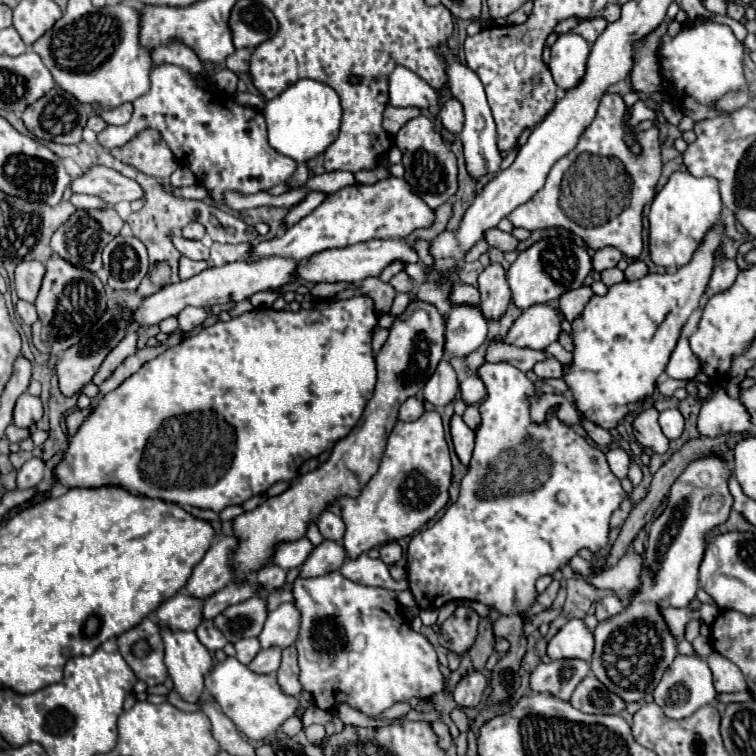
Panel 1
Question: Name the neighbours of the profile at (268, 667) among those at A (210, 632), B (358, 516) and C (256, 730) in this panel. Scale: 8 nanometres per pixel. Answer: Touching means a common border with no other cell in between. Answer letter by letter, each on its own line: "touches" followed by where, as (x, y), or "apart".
A: apart
B: apart
C: touches (259, 673)

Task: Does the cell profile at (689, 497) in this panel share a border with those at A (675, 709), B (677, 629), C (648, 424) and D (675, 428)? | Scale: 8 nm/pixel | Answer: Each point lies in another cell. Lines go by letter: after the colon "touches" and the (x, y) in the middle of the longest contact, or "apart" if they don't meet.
A: touches (663, 673)
B: touches (666, 620)
C: apart
D: apart

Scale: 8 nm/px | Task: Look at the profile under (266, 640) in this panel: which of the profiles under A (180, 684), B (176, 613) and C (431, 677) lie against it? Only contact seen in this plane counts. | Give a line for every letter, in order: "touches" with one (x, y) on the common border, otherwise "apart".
A: apart
B: apart
C: touches (299, 621)

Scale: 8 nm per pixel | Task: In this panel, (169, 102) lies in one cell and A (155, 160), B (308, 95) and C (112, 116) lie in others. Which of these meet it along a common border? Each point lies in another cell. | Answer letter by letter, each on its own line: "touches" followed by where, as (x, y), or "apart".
A: touches (161, 137)
B: touches (271, 145)
C: touches (128, 121)

